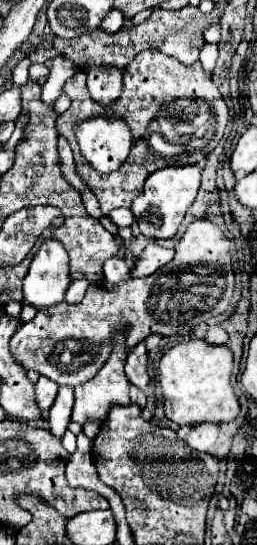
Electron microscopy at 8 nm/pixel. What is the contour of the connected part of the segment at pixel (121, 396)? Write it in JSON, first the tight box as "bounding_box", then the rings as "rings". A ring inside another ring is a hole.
{"bounding_box":[71,334,129,424],"rings":[[[117,334],[113,338],[115,342],[115,350],[109,356],[109,360],[103,364],[103,368],[99,370],[99,374],[95,378],[91,378],[85,384],[79,384],[75,388],[75,406],[73,406],[73,414],[71,414],[71,422],[79,422],[79,424],[87,424],[87,422],[103,422],[109,414],[109,410],[115,404],[129,404],[129,380],[125,378],[123,366],[125,366],[125,358],[127,358],[127,348],[123,344],[123,338]]]}

